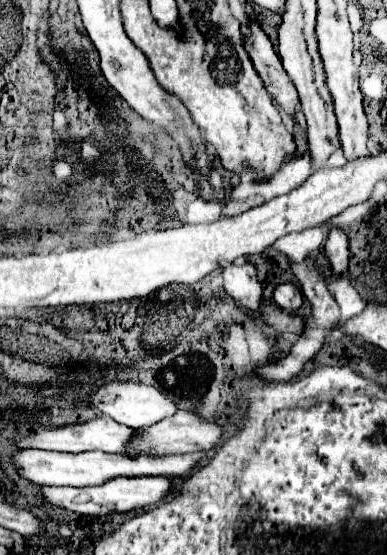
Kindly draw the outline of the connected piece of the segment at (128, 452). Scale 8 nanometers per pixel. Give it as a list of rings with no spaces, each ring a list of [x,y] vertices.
[[[178,410],[174,416],[164,418],[162,422],[134,430],[136,436],[132,436],[132,444],[122,452],[124,456],[170,456],[178,452],[198,452],[198,450],[212,450],[222,438],[224,428],[216,426],[214,422],[204,422],[202,416],[192,414],[190,410]]]

